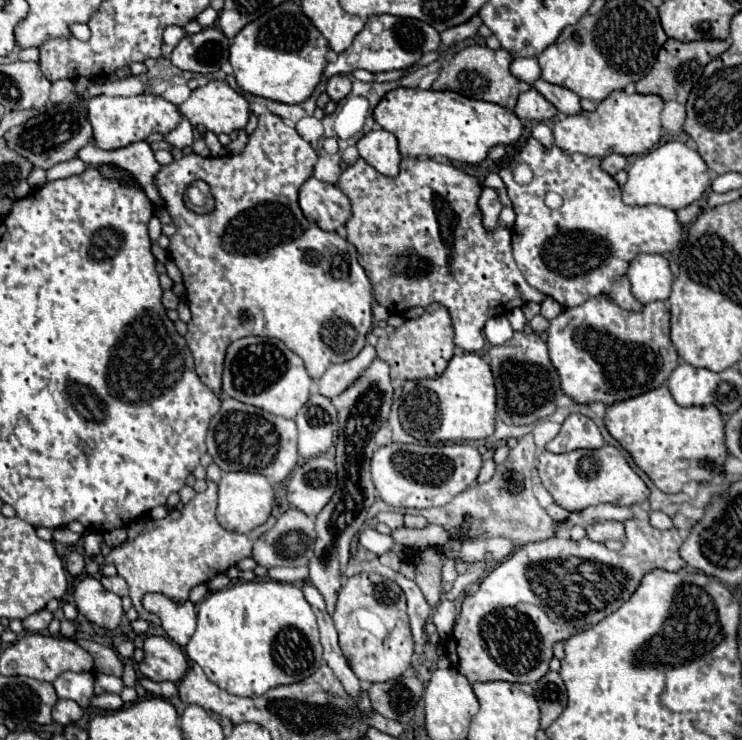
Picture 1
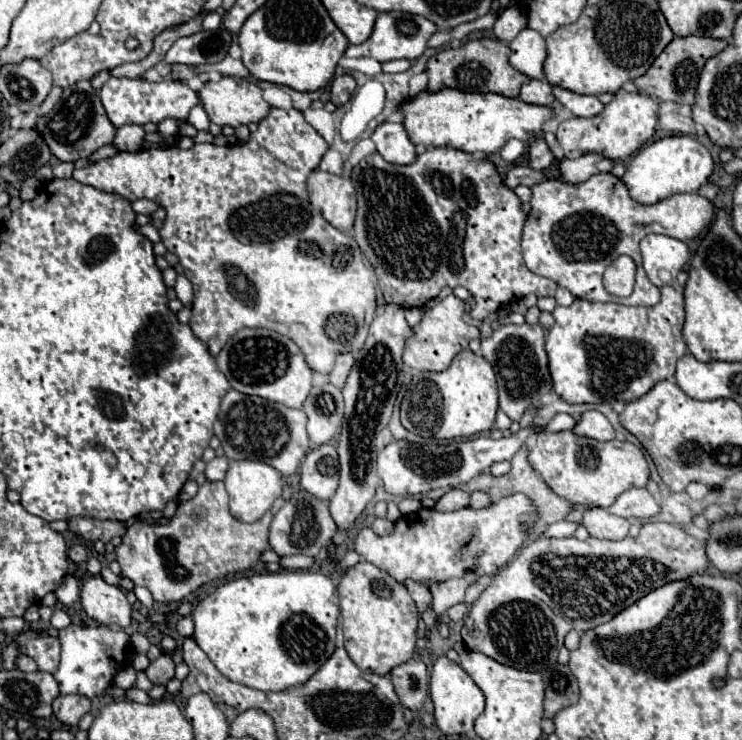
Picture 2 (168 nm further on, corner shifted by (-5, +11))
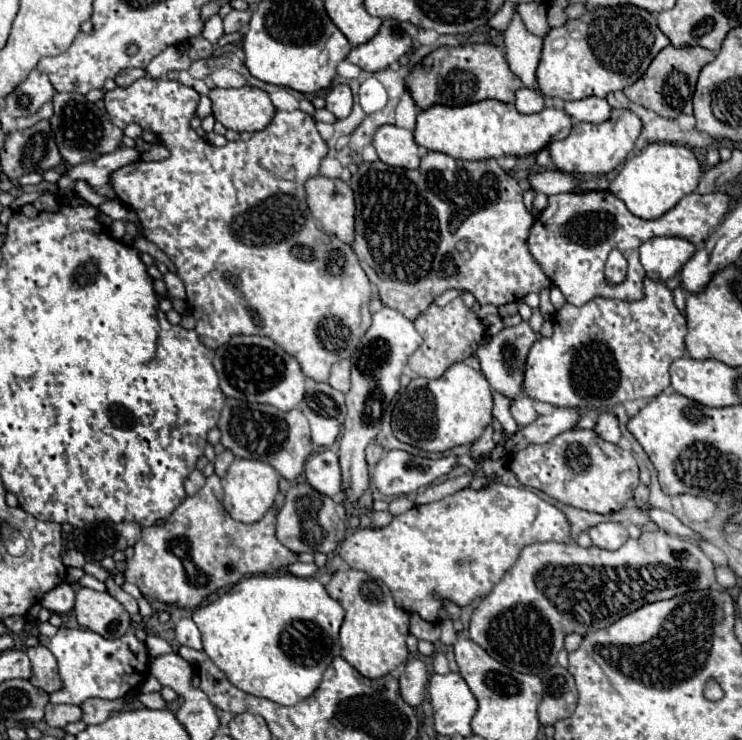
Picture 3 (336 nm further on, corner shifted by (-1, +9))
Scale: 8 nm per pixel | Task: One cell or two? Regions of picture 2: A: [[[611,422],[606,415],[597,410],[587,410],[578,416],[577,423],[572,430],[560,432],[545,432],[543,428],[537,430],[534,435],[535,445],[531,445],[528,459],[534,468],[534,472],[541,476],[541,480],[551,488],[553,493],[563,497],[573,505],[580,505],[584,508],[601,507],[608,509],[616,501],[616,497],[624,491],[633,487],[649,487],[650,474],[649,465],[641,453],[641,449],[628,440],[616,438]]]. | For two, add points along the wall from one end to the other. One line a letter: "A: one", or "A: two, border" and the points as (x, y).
A: two, border (571, 432), (579, 436), (589, 436), (598, 441), (615, 438)

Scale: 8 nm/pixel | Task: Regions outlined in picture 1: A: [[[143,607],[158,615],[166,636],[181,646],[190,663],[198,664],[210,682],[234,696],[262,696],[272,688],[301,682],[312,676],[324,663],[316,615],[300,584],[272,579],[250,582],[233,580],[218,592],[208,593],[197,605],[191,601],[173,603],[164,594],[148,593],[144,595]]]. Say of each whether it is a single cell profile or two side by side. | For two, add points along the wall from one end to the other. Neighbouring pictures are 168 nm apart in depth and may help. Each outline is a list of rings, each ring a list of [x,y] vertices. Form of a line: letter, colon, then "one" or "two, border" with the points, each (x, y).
A: two, border (197, 605), (195, 610), (195, 629), (191, 633), (184, 649)

